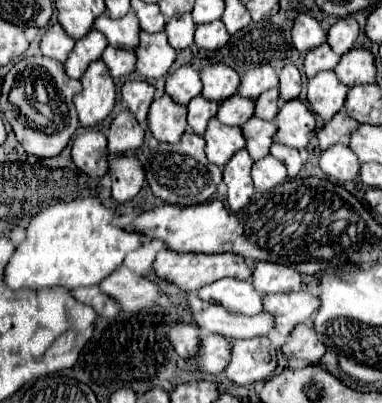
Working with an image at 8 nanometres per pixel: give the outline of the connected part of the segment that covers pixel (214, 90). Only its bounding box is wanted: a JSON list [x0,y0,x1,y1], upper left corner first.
[200,62,240,102]

